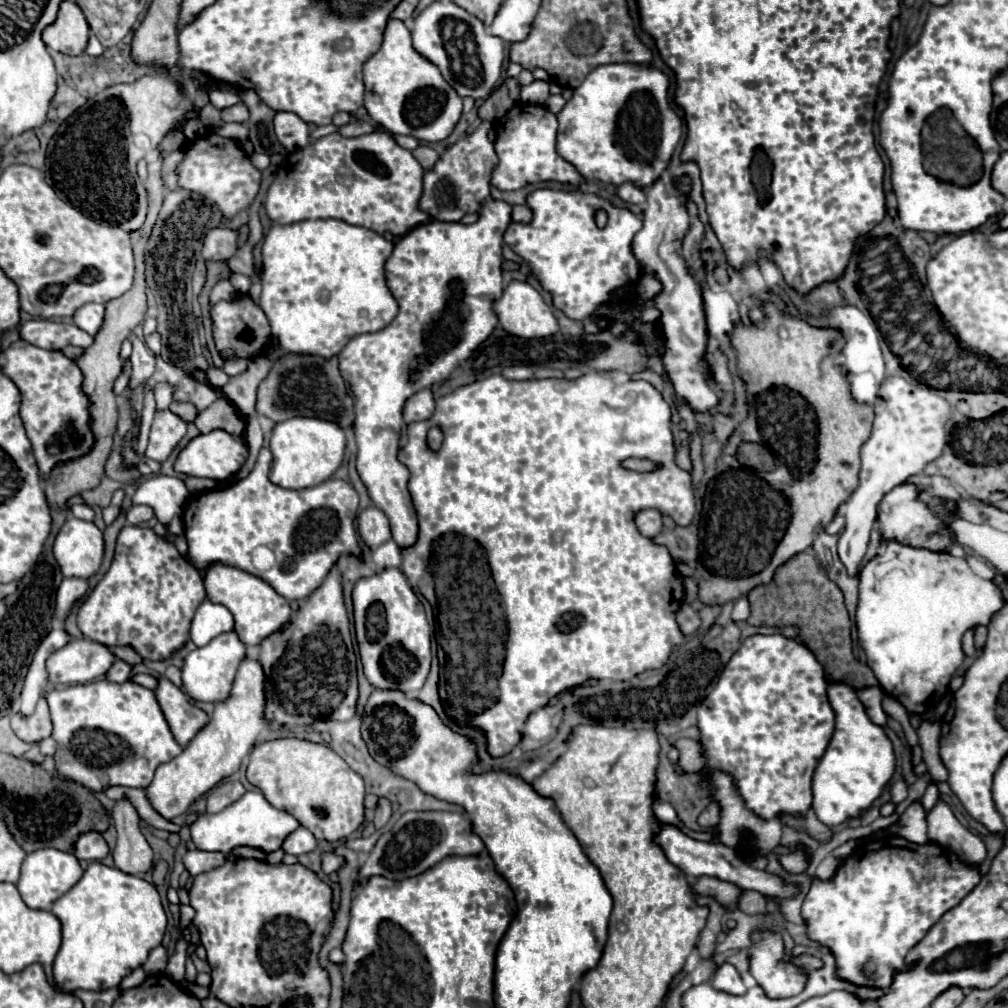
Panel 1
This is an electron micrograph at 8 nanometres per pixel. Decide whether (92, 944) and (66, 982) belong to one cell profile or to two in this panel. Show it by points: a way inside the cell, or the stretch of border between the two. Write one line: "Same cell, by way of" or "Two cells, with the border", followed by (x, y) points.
Same cell, by way of (83, 976), (68, 984)

